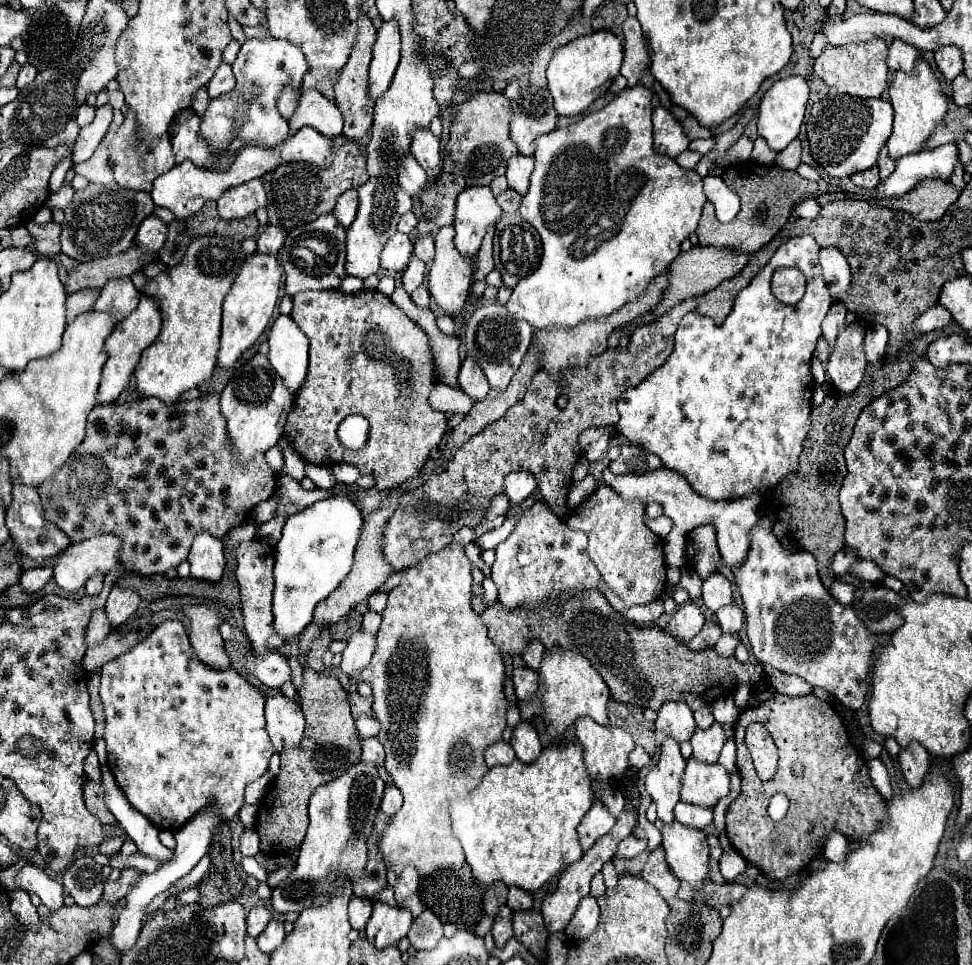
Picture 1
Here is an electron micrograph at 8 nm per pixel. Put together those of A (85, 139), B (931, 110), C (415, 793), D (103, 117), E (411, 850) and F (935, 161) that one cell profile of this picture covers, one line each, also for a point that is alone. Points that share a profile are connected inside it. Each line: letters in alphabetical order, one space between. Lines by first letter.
A D
B
C E
F

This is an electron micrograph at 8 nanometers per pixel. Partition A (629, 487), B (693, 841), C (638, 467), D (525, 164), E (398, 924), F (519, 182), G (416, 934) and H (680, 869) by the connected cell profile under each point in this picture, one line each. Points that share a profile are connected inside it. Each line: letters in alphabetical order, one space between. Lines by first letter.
A
B H
C
D F
E
G

